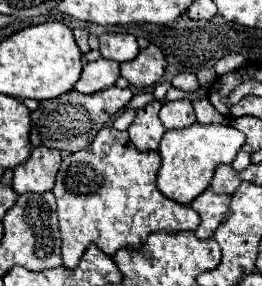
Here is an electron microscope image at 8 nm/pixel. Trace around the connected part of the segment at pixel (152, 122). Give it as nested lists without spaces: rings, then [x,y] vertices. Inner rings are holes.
[[[157,100],[147,104],[145,108],[137,110],[137,116],[127,130],[131,142],[141,152],[157,152],[159,150],[159,142],[165,134],[165,126],[159,120],[159,110],[161,110],[161,102],[157,102]]]

